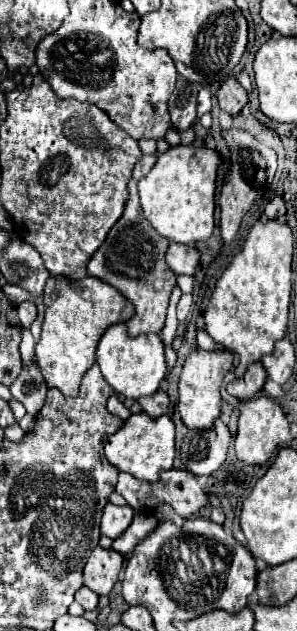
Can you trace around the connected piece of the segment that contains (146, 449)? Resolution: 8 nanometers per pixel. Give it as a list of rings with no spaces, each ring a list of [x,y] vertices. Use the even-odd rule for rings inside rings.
[[[132,414],[126,424],[110,434],[104,442],[104,454],[110,464],[114,464],[120,472],[128,472],[138,480],[158,482],[162,470],[170,470],[174,464],[174,422],[170,416],[150,418],[148,414]]]

